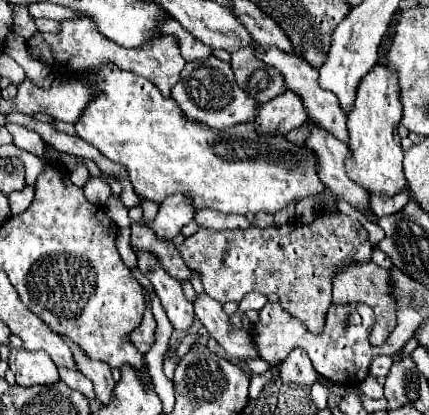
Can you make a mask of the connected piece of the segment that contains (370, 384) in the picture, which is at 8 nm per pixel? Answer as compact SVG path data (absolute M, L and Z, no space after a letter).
M368 377L368 379L360 385L360 389L362 389L362 393L364 393L366 397L370 397L370 399L380 399L380 397L384 395L382 385L380 385L374 377Z

